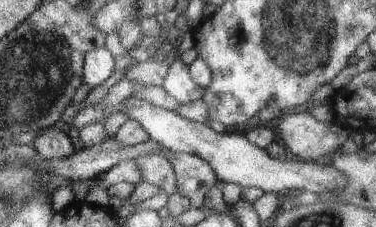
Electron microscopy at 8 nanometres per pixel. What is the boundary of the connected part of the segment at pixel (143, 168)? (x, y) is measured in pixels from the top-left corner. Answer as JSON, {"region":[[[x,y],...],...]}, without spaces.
{"region":[[[144,153],[134,159],[140,181],[153,184],[164,191],[168,196],[175,193],[176,181],[170,163],[162,155]]]}

